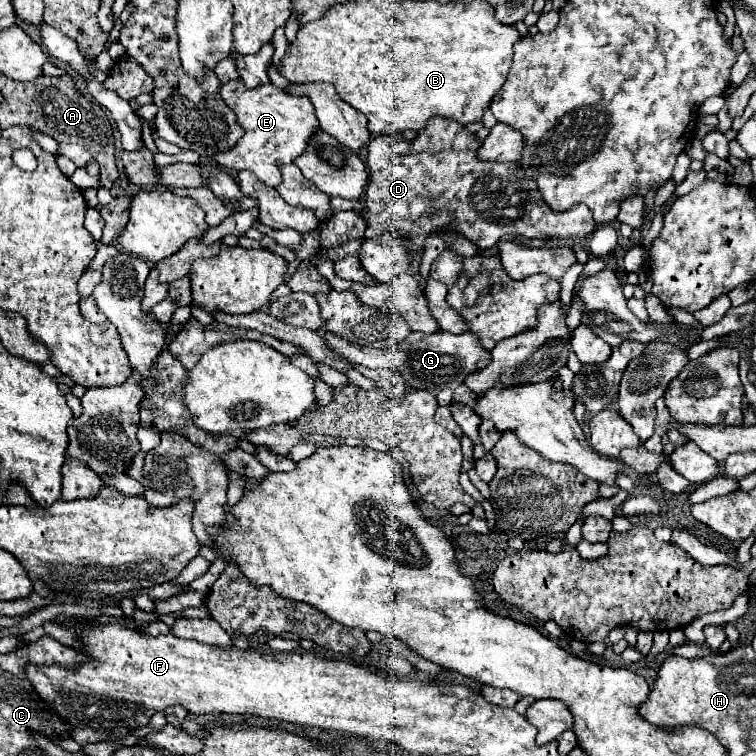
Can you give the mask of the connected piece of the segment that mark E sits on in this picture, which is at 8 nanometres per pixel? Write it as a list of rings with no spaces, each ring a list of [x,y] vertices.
[[[226,82],[220,88],[220,96],[236,112],[238,124],[246,130],[246,134],[230,152],[218,154],[216,162],[238,172],[248,170],[272,188],[280,186],[280,164],[290,164],[296,156],[304,154],[304,146],[308,146],[308,140],[320,130],[312,102],[306,96],[300,98],[280,92],[274,84],[246,88],[240,82]]]

